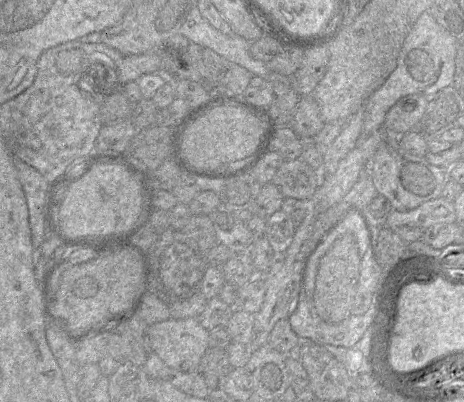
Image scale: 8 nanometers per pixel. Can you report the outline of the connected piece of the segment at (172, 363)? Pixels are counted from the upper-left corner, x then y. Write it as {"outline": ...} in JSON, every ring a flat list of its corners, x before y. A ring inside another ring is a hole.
{"outline":[[197,317,168,318,149,325,149,350,156,353,171,369,180,370,182,362,189,361,189,370,183,372,197,372,201,358,209,348,209,334,210,332,201,325]]}

